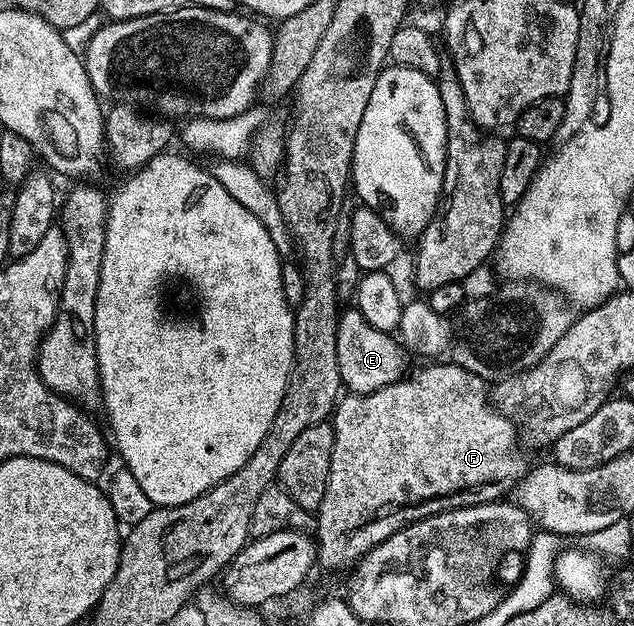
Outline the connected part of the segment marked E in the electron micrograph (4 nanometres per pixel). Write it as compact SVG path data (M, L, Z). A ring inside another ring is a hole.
M351 309L345 315L343 312L339 316L336 344L338 345L340 382L351 394L374 393L386 385L399 383L401 379L405 378L407 371L404 370L408 367L409 359L405 348L389 332L370 325L360 310Z

